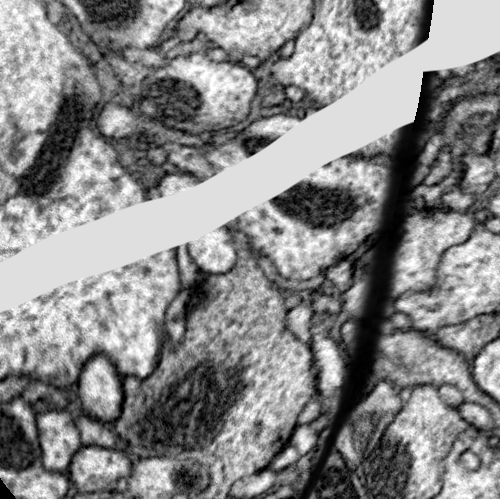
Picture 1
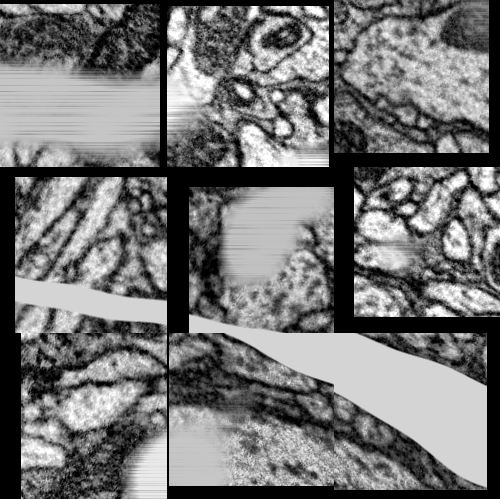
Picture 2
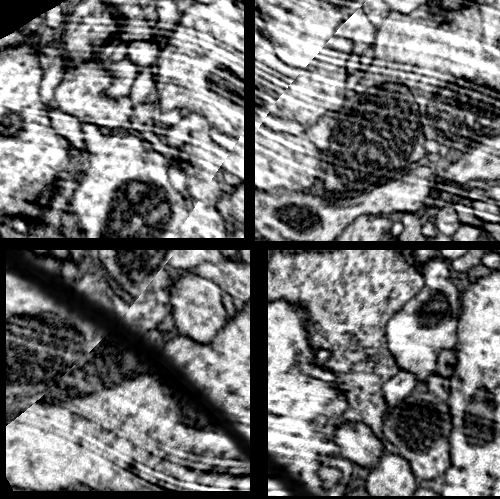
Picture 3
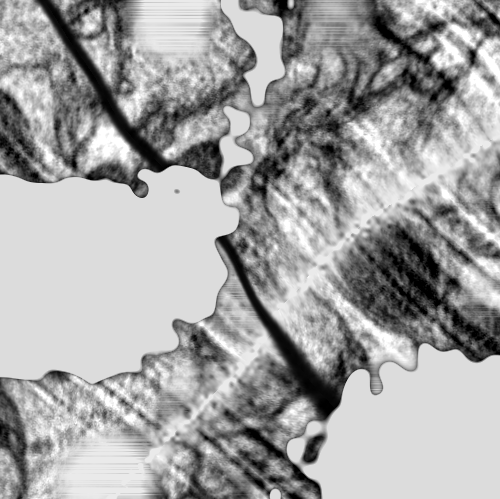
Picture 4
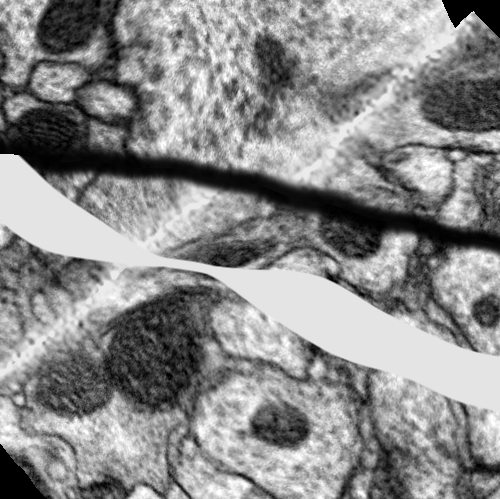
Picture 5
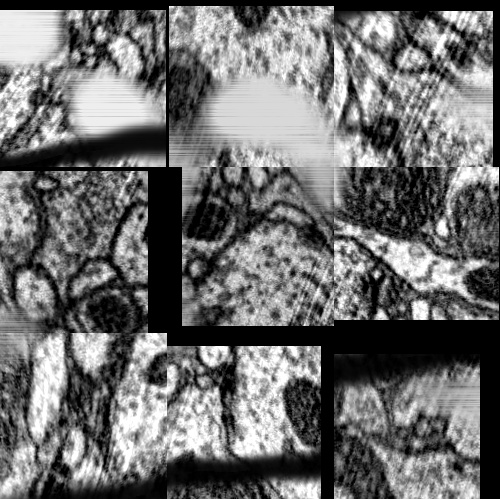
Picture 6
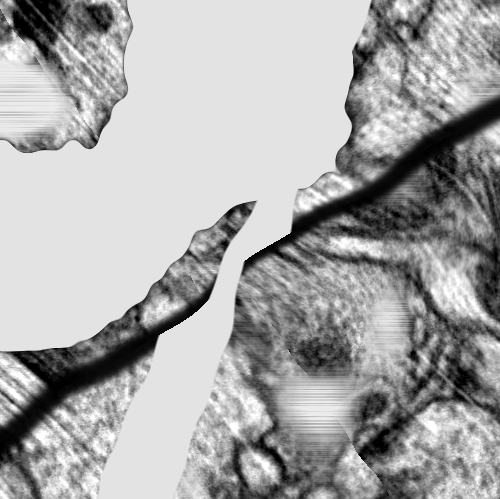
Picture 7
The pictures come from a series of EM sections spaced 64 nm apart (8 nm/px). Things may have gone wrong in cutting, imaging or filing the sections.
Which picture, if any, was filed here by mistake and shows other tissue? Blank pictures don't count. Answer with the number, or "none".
2

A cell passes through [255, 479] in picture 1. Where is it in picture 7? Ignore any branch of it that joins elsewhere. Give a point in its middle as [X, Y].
[425, 355]

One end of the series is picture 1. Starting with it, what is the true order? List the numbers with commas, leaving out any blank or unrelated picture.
1, 7, 4, 6, 3, 5

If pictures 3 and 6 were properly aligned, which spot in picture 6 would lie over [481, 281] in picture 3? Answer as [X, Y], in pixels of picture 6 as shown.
[263, 220]

